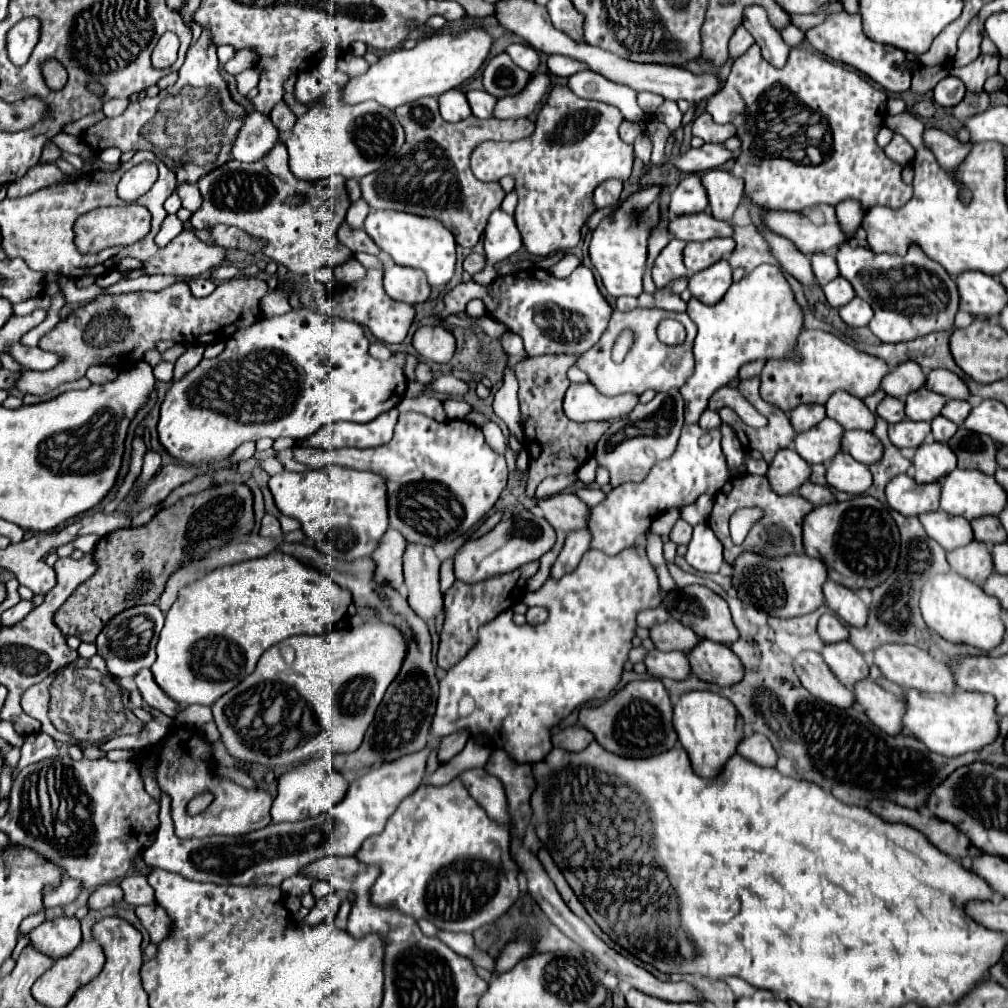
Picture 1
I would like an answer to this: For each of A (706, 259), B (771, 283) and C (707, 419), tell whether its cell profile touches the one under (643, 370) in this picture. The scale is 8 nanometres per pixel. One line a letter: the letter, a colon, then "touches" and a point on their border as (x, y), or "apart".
A: apart
B: touches (692, 347)
C: apart

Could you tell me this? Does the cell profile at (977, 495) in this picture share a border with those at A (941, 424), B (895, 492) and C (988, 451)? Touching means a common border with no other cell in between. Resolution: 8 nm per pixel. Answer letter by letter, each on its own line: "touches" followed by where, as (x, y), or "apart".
A: apart
B: touches (940, 494)
C: touches (977, 470)

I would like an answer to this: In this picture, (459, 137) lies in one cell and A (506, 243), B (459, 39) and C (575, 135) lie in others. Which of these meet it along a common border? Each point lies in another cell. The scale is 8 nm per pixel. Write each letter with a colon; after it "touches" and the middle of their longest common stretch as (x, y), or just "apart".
A: touches (488, 218)
B: touches (416, 100)
C: touches (496, 141)

